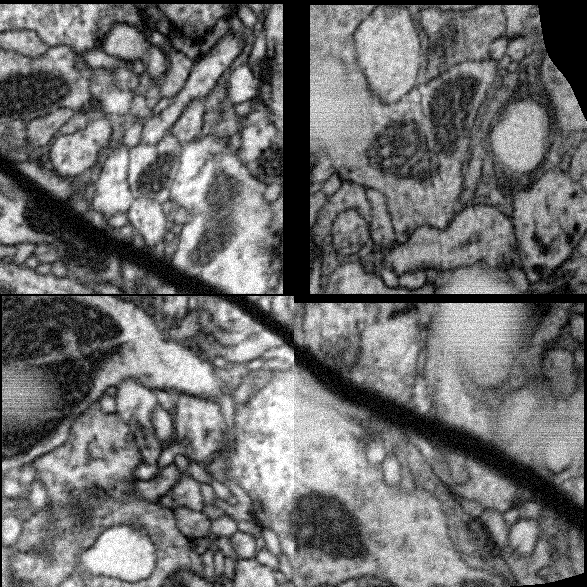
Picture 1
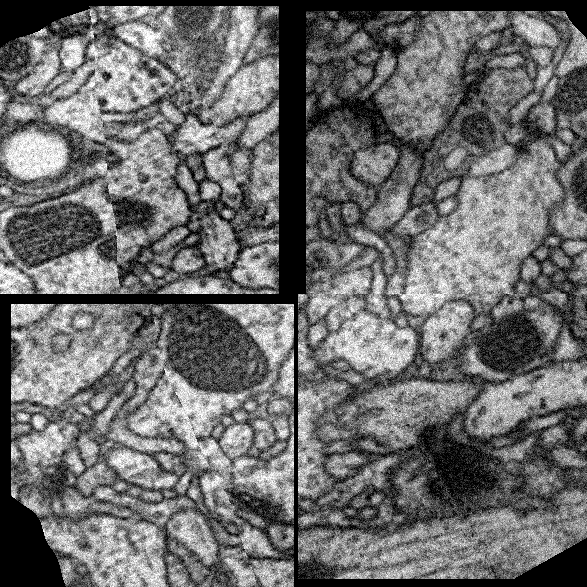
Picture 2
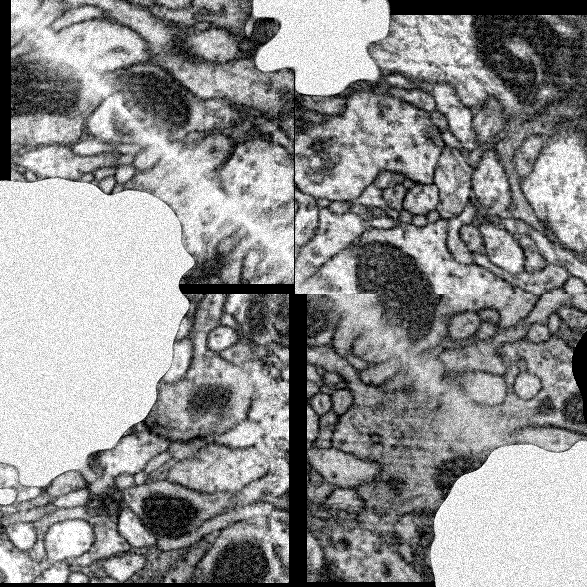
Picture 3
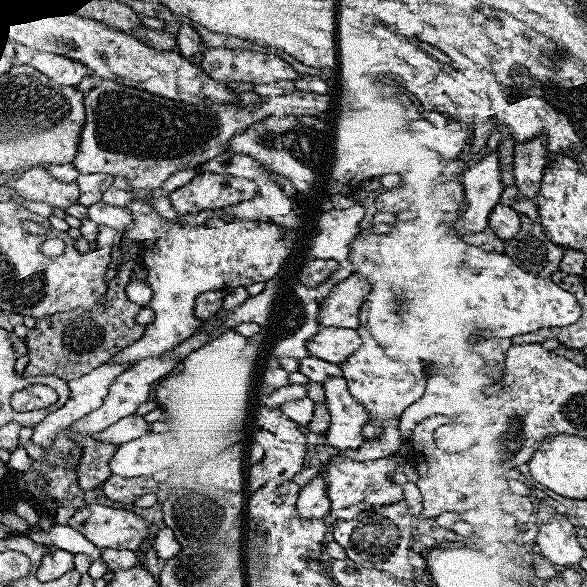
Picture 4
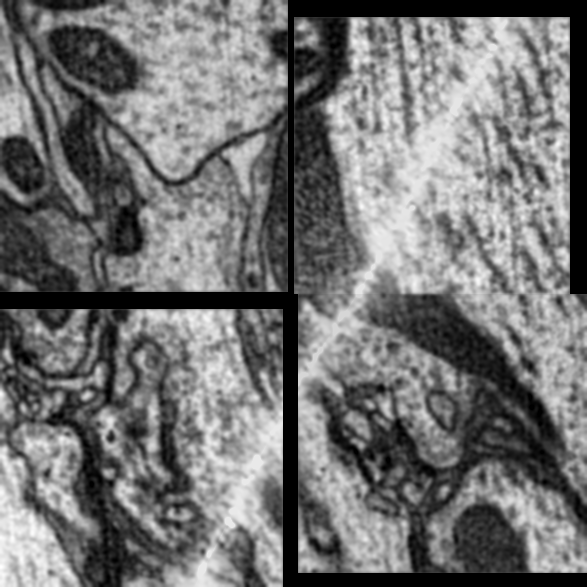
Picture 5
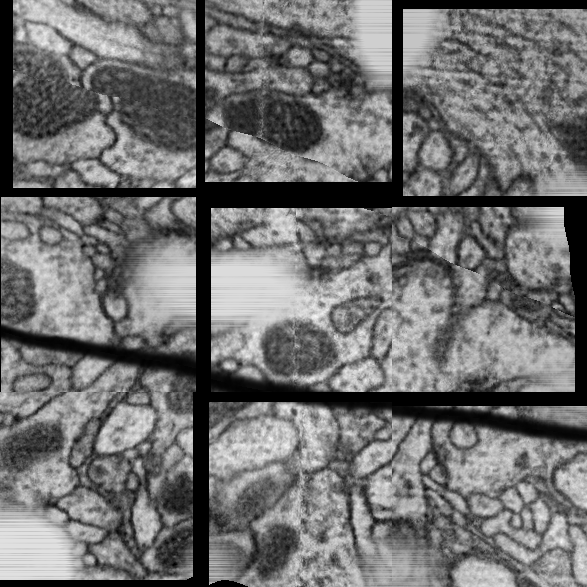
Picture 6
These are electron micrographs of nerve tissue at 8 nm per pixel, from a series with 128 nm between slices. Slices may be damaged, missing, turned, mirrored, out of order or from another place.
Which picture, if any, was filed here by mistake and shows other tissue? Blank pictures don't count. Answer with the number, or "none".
5

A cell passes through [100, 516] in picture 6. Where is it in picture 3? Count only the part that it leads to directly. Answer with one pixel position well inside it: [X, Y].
[102, 512]

